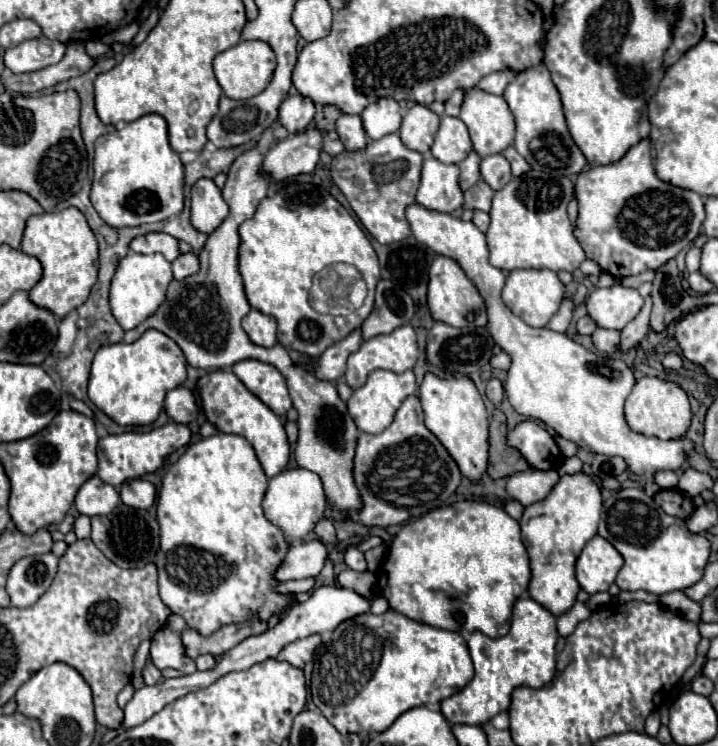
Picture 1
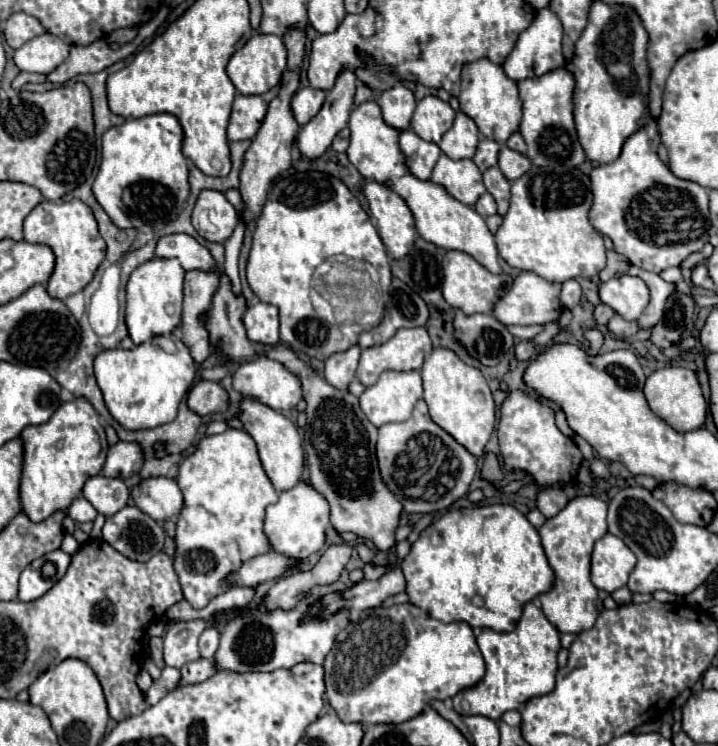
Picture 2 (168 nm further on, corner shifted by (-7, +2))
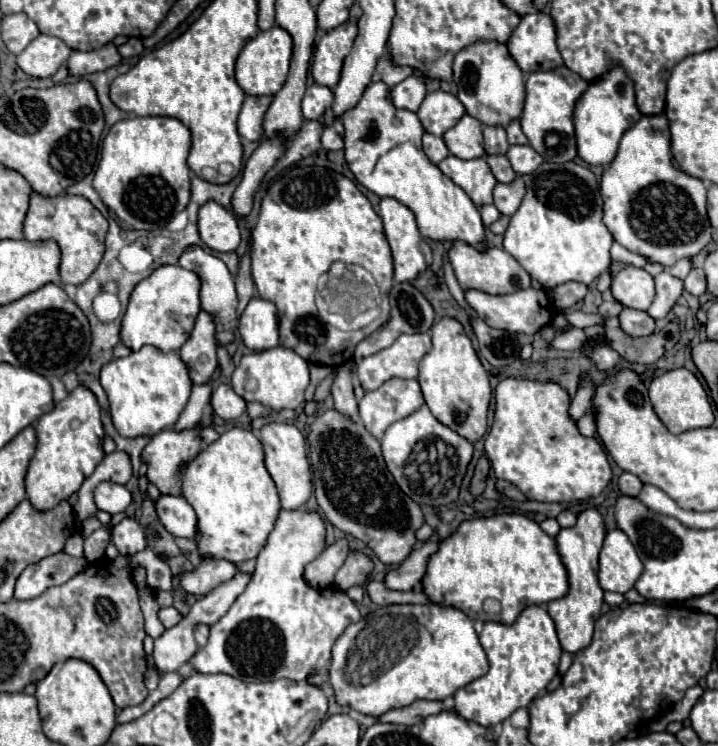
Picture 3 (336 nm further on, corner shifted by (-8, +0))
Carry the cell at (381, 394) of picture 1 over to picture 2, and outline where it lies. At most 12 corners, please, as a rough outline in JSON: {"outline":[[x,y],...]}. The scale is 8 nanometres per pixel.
{"outline":[[386,370],[360,396],[376,426],[404,422],[420,372]]}

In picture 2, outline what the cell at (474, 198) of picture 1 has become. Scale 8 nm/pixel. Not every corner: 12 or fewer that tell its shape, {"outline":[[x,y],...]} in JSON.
{"outline":[[498,166],[484,172],[484,186],[496,200],[498,214],[506,214],[510,182]]}

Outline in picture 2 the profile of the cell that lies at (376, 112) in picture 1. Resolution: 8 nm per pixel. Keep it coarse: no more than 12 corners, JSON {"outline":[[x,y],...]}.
{"outline":[[406,86],[382,92],[376,102],[396,130],[410,128],[416,100]]}

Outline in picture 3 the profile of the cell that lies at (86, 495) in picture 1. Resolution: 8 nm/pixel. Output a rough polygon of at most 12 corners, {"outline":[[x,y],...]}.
{"outline":[[115,482],[95,488],[95,506],[109,514],[123,512],[131,492]]}

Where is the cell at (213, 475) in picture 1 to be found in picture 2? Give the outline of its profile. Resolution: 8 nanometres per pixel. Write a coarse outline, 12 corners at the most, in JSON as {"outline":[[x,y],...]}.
{"outline":[[204,436],[178,468],[172,560],[204,608],[272,550],[278,500],[252,436]]}

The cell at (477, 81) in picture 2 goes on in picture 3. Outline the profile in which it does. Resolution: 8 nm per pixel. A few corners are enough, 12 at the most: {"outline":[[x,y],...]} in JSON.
{"outline":[[507,44],[457,52],[467,114],[507,126],[523,112],[525,74]]}

